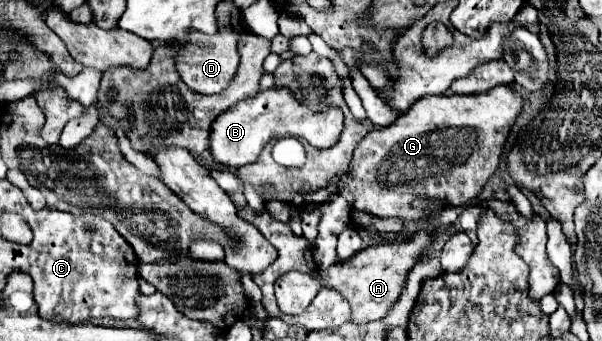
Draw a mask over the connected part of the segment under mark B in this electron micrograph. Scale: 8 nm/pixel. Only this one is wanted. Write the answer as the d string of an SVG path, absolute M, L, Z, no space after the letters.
M270 87L254 97L242 99L238 105L218 115L210 133L210 151L218 165L242 167L256 161L262 147L274 137L292 135L298 139L308 139L308 143L312 143L314 147L326 149L328 145L334 145L334 139L338 139L338 133L342 131L342 121L344 115L338 107L328 107L320 113L314 113L292 89Z

